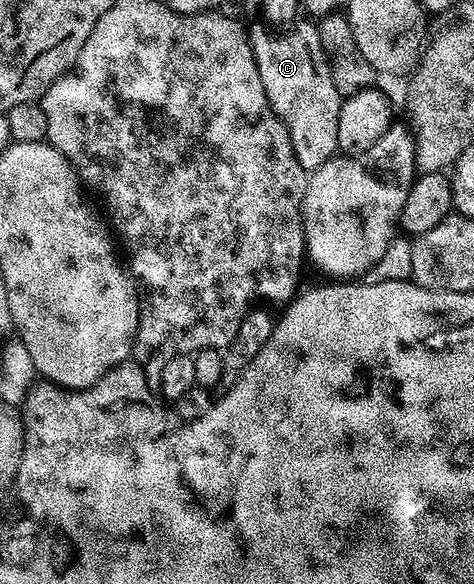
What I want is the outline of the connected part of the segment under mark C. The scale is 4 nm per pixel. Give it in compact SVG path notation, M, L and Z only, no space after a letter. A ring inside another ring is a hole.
M304 24L301 28L293 27L286 36L271 36L269 29L252 28L250 39L254 58L258 62L258 74L262 74L262 90L266 90L266 98L274 110L274 114L286 126L290 134L290 142L294 150L294 158L303 166L304 171L311 174L331 160L338 152L338 118L342 97L334 86L334 78L330 74L328 56L320 41L317 25Z

